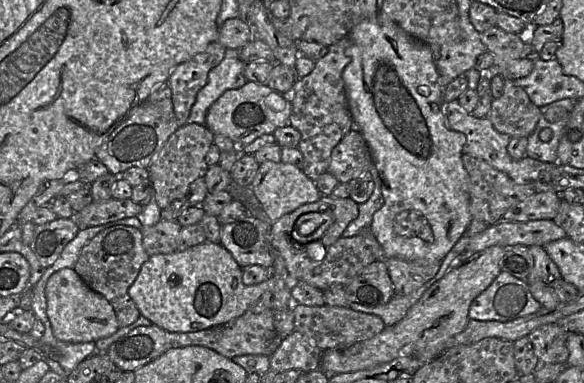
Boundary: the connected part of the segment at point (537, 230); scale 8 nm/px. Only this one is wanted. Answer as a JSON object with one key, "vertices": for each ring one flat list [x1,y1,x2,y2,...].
{"vertices":[[541,219,526,222,501,220,484,231,472,236,467,250,479,252,491,246,512,245,544,246,567,237,566,232,553,220]]}

